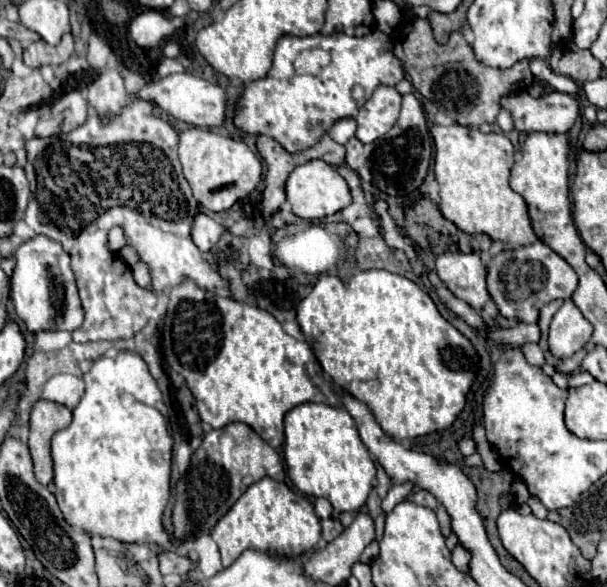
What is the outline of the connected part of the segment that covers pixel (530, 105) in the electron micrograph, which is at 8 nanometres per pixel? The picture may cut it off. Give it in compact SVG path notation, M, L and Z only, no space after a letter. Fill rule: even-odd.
M528 92L506 94L500 106L512 114L518 132L566 132L580 114L578 98L562 92L550 92L540 98L532 98Z

